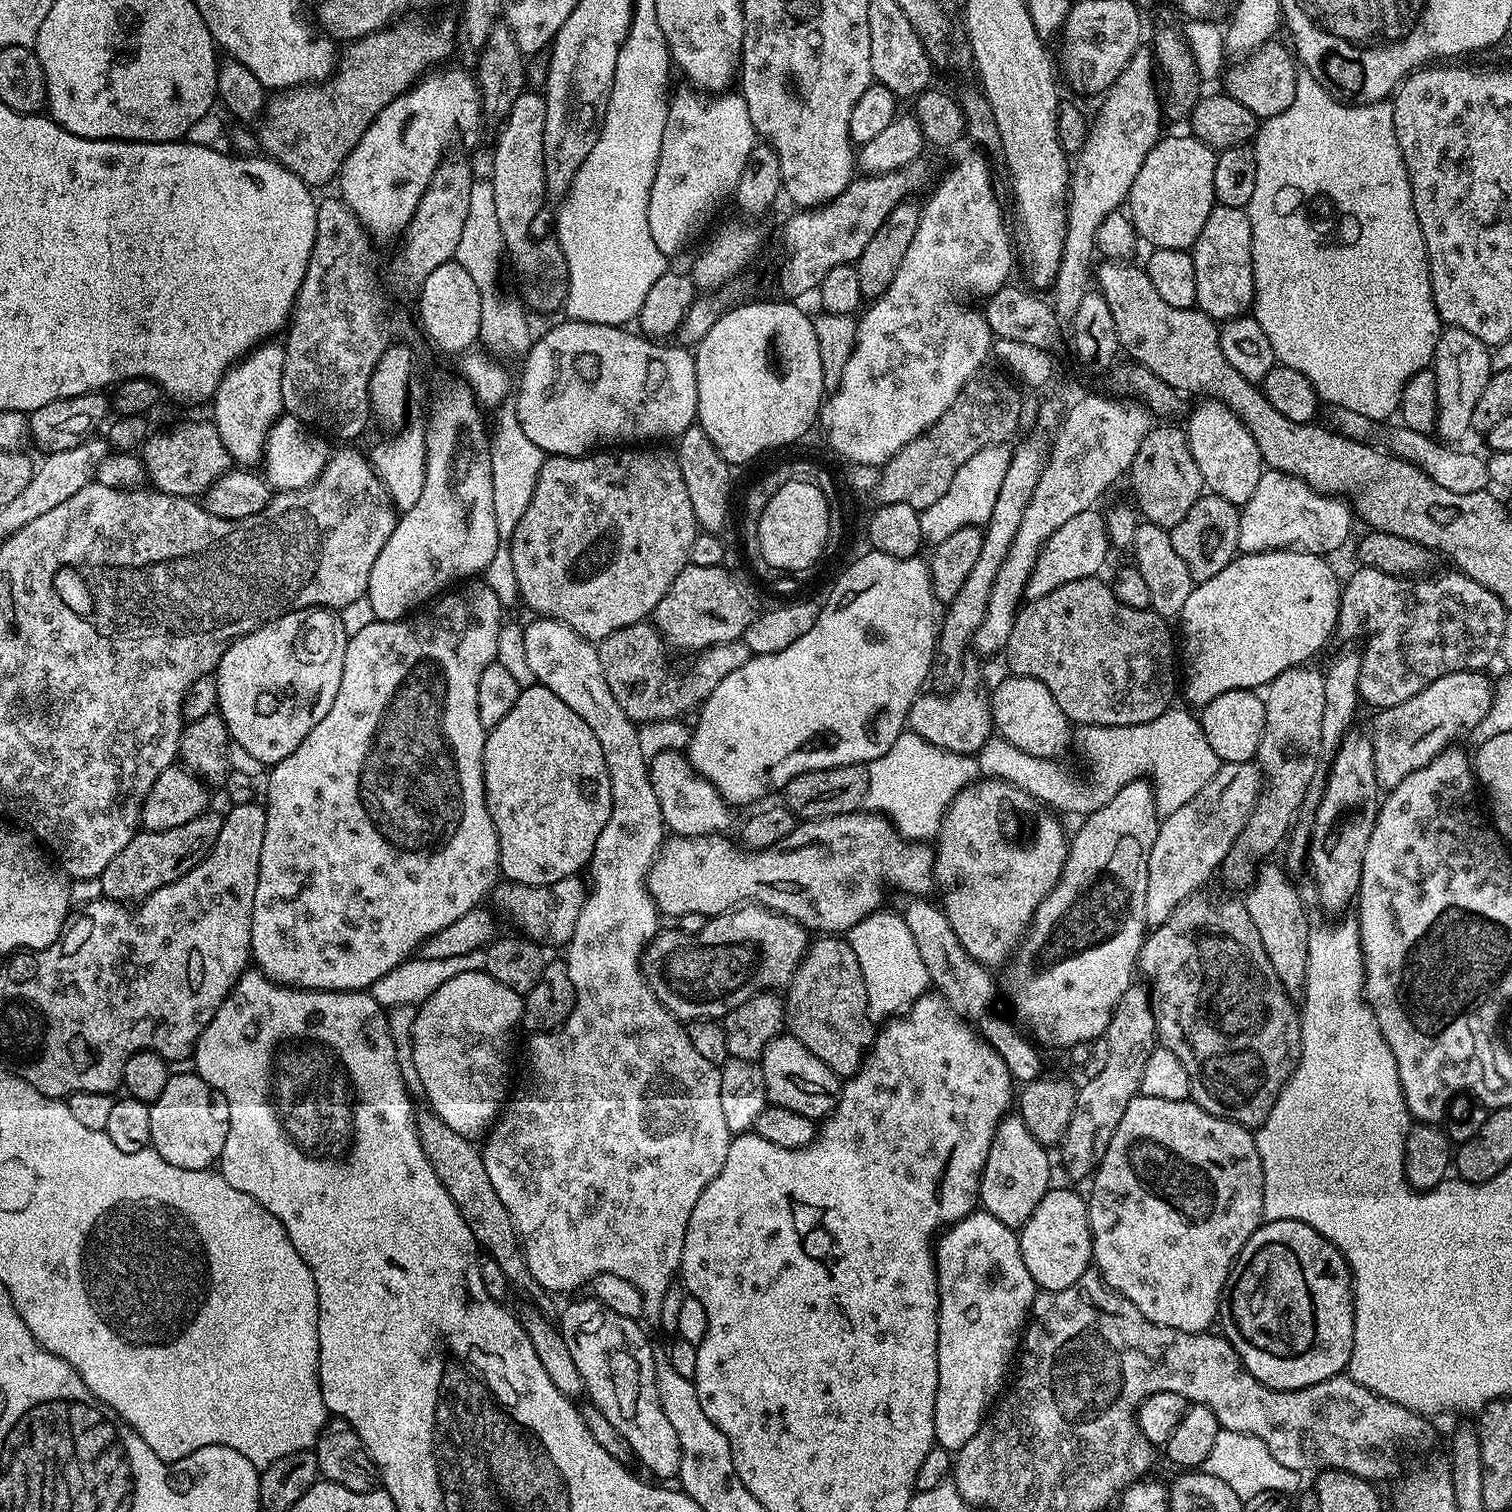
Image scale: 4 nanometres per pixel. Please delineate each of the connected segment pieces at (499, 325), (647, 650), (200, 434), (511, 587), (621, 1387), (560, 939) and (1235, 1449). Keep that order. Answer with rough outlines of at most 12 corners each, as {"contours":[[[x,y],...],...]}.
{"contours":[[[491,179],[472,185],[454,259],[481,295],[479,343],[523,357],[534,335],[500,300],[506,249]],[[648,622],[598,651],[610,694],[640,726],[699,709],[750,658],[743,639],[679,672]],[[215,424],[144,441],[155,491],[200,498],[232,456]],[[515,397],[496,411],[488,453],[502,543],[482,576],[501,605],[520,592],[508,544],[546,454]],[[597,1300],[558,1327],[587,1399],[662,1479],[680,1443],[641,1325]],[[568,876],[549,888],[504,882],[497,906],[541,946],[564,946],[586,899]],[[1221,1430],[1202,1471],[1243,1501],[1301,1487],[1256,1436]]]}

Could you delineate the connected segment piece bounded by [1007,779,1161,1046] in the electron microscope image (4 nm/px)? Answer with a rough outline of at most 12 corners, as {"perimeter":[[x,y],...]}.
{"perimeter":[[1122,786],[1011,957],[1017,1018],[1101,1039],[1133,987],[1161,817]]}

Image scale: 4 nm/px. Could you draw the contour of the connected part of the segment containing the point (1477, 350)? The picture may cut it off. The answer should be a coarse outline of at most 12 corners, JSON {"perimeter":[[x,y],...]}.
{"perimeter":[[1445,327],[1434,432],[1469,435],[1494,369],[1489,345]]}

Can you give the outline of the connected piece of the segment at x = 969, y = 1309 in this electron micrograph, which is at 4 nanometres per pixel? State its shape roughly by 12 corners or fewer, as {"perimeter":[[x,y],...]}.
{"perimeter":[[973,1210],[935,1241],[936,1444],[980,1429],[1038,1289]]}

